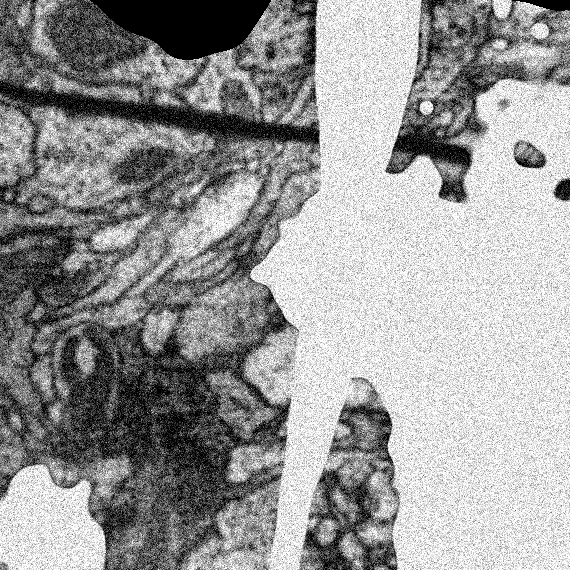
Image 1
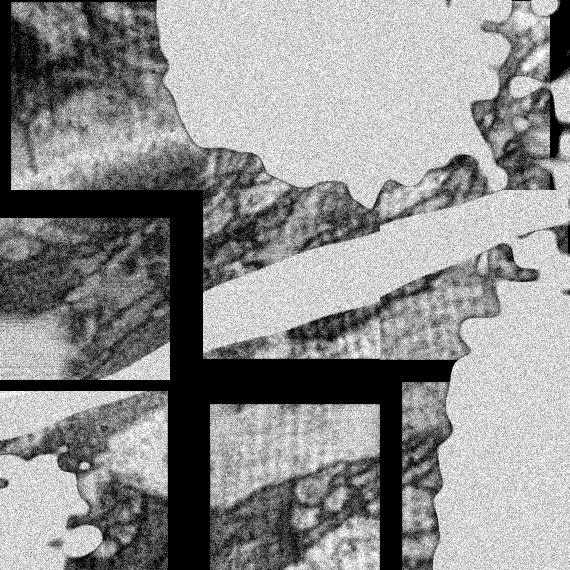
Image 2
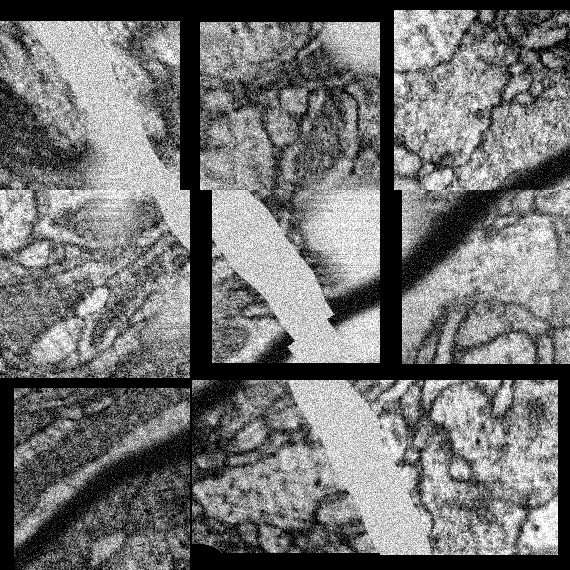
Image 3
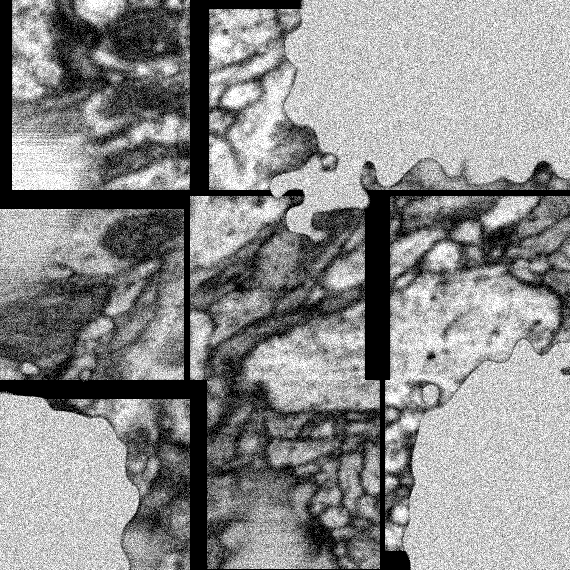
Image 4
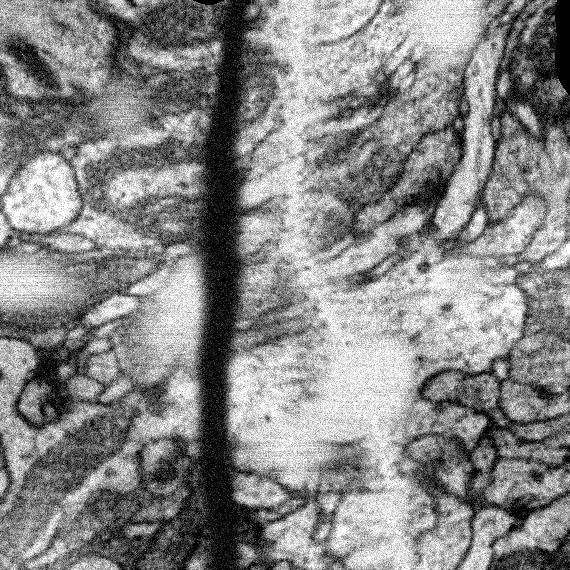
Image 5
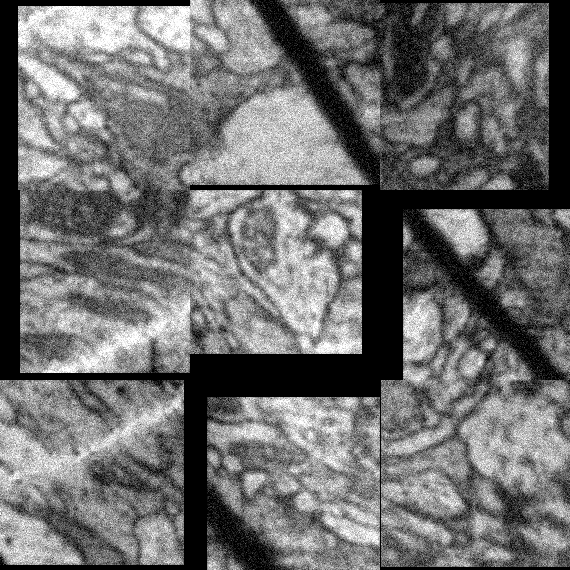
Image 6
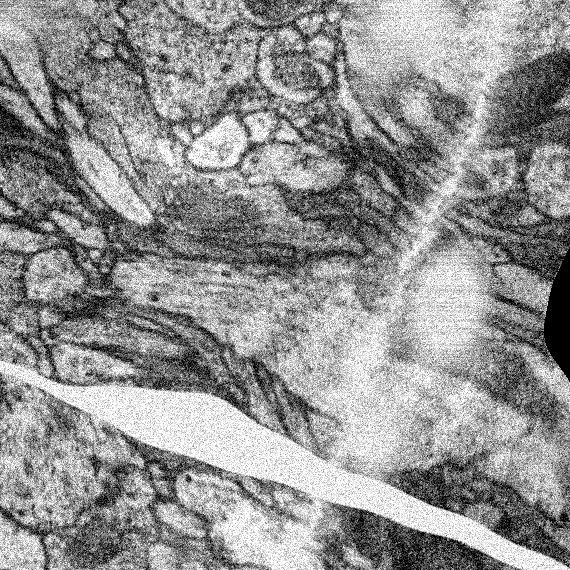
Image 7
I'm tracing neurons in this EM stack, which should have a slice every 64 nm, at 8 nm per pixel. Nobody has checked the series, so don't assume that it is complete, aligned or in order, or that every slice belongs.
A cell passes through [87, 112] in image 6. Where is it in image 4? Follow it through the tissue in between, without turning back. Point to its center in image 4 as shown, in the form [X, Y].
[97, 329]

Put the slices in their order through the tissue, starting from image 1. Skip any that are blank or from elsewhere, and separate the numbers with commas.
1, 6, 4, 5, 2, 3, 7

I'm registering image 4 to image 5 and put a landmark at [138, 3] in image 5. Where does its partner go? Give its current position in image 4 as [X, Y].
[116, 7]

